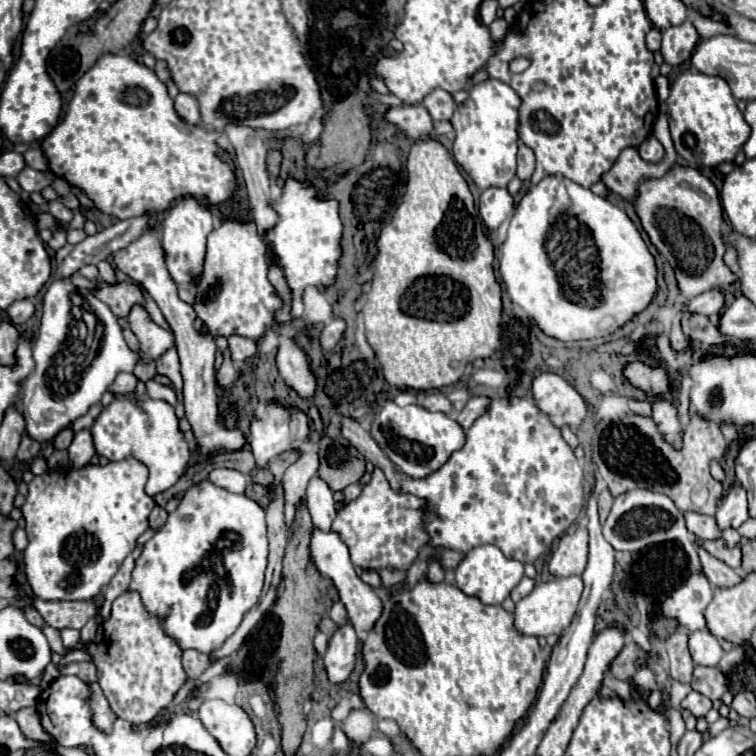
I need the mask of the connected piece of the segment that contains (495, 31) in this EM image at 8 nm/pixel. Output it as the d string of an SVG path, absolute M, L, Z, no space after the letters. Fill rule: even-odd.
M495 17L495 21L489 27L491 27L491 35L495 41L501 41L505 37L505 33L509 31L509 23L503 17Z

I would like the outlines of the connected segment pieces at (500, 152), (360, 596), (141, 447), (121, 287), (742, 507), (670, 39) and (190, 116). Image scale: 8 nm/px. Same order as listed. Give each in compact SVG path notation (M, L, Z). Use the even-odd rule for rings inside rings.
M487 79L471 89L465 105L457 105L455 109L451 119L457 133L453 153L457 163L467 171L479 191L489 187L505 187L515 177L519 105L521 99L509 85L497 79Z
M313 529L313 537L311 537L311 555L313 555L313 561L317 565L317 569L327 575L329 579L333 579L339 595L341 595L341 601L345 603L347 607L347 613L349 613L349 621L351 625L355 627L357 633L365 631L369 633L377 619L381 617L383 613L383 601L373 593L373 589L369 585L365 585L357 575L355 575L355 569L349 561L349 553L347 553L347 547L345 543L339 539L337 533L321 533L319 529Z
M117 399L103 409L95 425L91 427L91 433L97 453L107 457L109 461L119 461L133 455L149 467L149 481L145 485L145 493L149 495L163 493L165 489L175 485L185 473L191 459L189 445L179 431L179 419L175 417L175 409L159 399L143 399L139 405L131 399Z
M97 281L97 285L99 285L99 291L95 295L101 297L101 301L105 301L117 317L125 317L125 313L129 313L129 305L133 305L133 301L141 301L141 305L143 305L141 289L137 285L131 285L131 283L101 285L101 281Z
M737 483L737 485L731 487L727 497L719 503L717 513L715 513L715 521L717 521L719 529L727 529L727 527L737 529L747 519L749 519L749 513L747 513L747 493Z
M685 21L683 25L677 25L677 27L665 29L663 43L661 43L661 55L663 55L665 63L675 67L675 65L681 65L683 61L687 61L695 49L697 41L699 41L697 31L693 29L693 25L689 25L689 21Z
M181 93L175 97L175 109L177 113L187 121L187 123L199 123L201 121L201 113L199 113L199 103L193 95L189 93Z

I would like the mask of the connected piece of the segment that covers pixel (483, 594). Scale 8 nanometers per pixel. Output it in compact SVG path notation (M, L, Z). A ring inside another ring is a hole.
M481 545L471 549L461 561L461 565L455 569L457 587L465 595L477 597L485 605L501 605L503 599L509 597L511 589L521 581L521 577L523 577L523 563L507 559L495 545Z

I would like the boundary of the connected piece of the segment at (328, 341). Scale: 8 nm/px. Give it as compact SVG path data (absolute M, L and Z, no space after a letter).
M331 319L331 323L327 323L321 333L319 333L319 343L321 343L321 349L323 351L329 351L333 349L341 337L345 333L345 321L343 319Z

